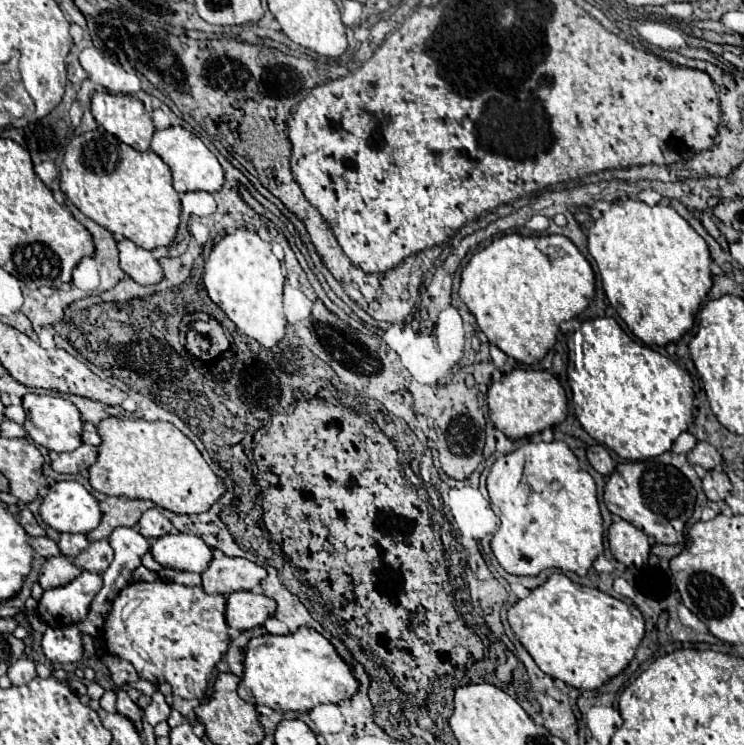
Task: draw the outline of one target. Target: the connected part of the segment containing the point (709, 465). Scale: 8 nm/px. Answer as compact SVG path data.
M698 442L696 448L688 454L688 462L692 466L700 464L704 470L712 470L722 464L722 456L710 442Z

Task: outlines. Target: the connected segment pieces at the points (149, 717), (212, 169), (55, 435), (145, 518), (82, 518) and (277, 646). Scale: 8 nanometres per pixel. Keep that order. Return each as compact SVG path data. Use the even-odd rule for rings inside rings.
M156 690L156 692L152 694L152 702L144 708L144 718L146 718L146 722L150 722L152 726L156 726L158 722L166 720L168 714L170 714L170 706L166 704L162 692Z
M172 126L166 130L156 130L150 146L172 170L172 182L178 192L190 192L190 190L204 190L204 192L218 192L224 184L224 170L218 162L218 158L206 148L206 144L188 132L182 126Z
M26 394L22 398L22 406L24 406L26 418L34 426L34 430L28 430L28 436L36 444L42 444L44 448L48 448L52 452L72 452L72 450L76 450L82 444L80 442L80 434L82 434L80 412L64 396L54 396L54 394Z
M156 508L146 510L146 512L142 514L138 526L140 526L140 534L142 534L144 538L148 538L148 540L158 538L158 536L164 536L164 534L168 534L168 532L172 530L170 520L168 520L166 516L162 516L160 510L156 510Z
M54 482L42 504L42 520L56 532L88 534L100 522L100 508L96 498L78 482Z
M300 628L286 636L256 636L244 648L244 676L238 696L250 704L266 704L272 710L308 712L326 702L350 698L358 688L350 666L336 654L334 646L316 630Z

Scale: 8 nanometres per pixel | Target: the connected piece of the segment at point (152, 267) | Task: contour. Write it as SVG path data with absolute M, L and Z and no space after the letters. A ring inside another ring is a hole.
M126 238L118 240L118 250L120 250L120 266L134 282L150 286L158 284L164 278L164 270L152 256L152 252L136 246Z

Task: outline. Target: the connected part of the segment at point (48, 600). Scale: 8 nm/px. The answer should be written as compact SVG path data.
M82 572L76 580L66 586L58 586L52 590L44 590L38 602L38 616L44 624L52 628L70 626L82 618L86 618L90 602L102 588L102 576Z

